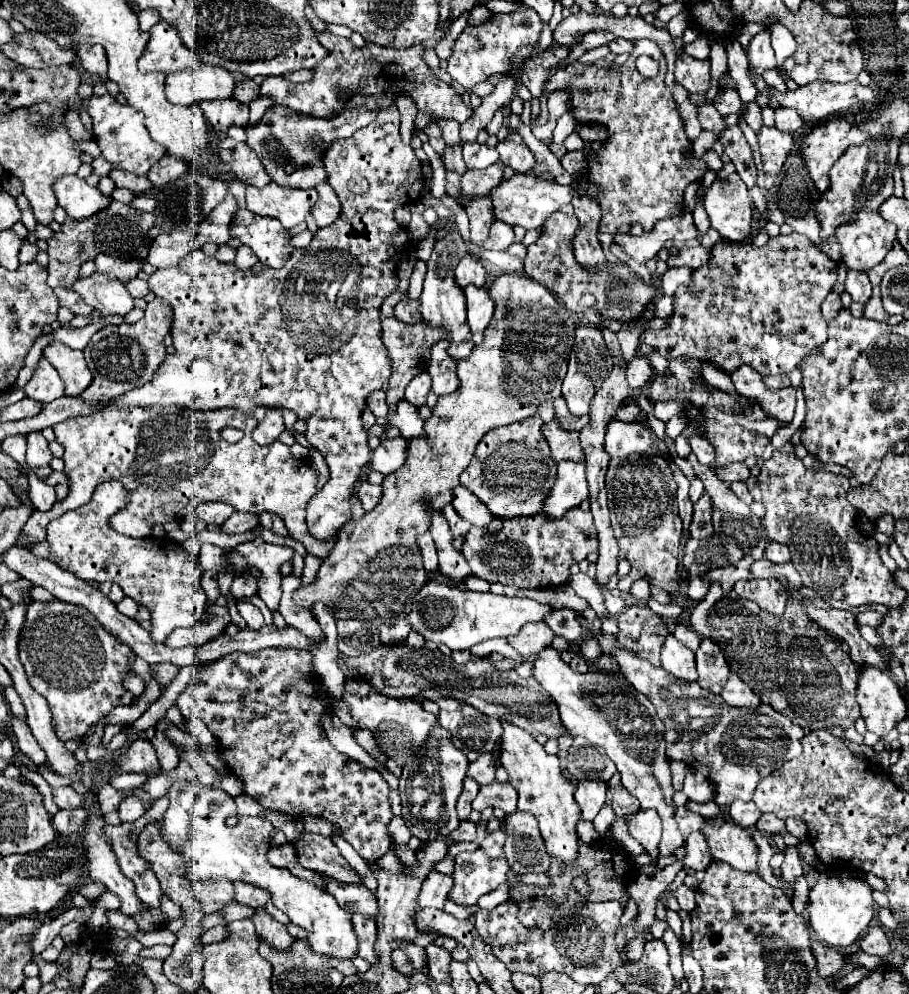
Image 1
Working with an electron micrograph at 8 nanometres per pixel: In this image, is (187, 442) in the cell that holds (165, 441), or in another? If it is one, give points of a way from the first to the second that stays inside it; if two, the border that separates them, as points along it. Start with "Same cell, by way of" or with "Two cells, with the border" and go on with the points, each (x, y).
Same cell, by way of (176, 439)

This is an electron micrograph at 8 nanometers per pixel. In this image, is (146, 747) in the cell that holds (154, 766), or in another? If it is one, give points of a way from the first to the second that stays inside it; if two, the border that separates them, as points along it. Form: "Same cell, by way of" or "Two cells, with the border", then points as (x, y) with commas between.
Same cell, by way of (148, 757)

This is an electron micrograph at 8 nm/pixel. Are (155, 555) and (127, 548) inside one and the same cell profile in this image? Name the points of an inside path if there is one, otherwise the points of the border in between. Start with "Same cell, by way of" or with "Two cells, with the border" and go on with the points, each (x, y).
Same cell, by way of (132, 552)

